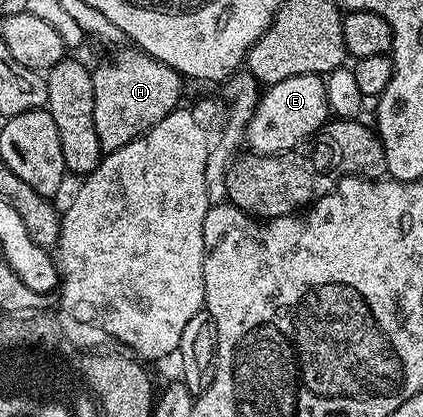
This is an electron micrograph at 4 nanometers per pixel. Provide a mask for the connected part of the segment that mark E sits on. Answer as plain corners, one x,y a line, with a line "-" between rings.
317,73
292,75
292,79
280,79
280,83
265,86
254,115
246,125
244,141
247,146
250,144
249,152
259,157
287,153
315,136
330,116
325,80

